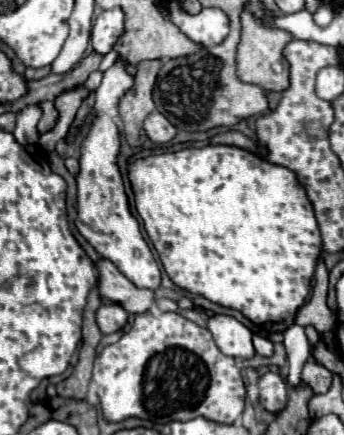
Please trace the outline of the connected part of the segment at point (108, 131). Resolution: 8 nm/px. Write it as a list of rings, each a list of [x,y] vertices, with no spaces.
[[[122,59],[104,73],[102,85],[96,89],[94,119],[86,133],[86,139],[80,143],[80,171],[76,173],[78,183],[78,221],[76,227],[80,235],[98,251],[100,257],[108,257],[118,271],[128,277],[136,287],[156,291],[160,287],[160,269],[154,261],[154,255],[148,243],[142,237],[140,225],[130,213],[128,195],[124,191],[122,173],[118,169],[120,153],[120,129],[116,123],[118,101],[132,87],[134,77],[126,73],[126,61]]]

